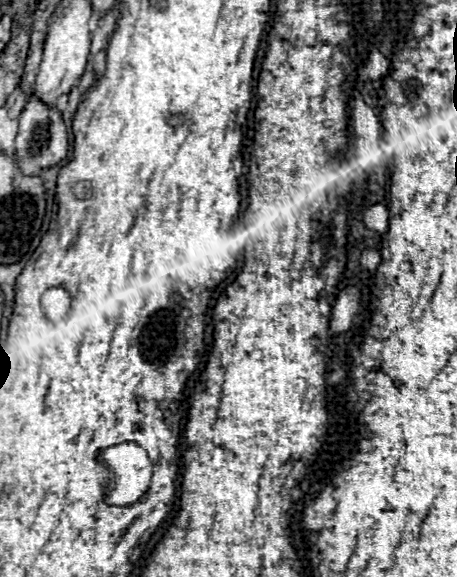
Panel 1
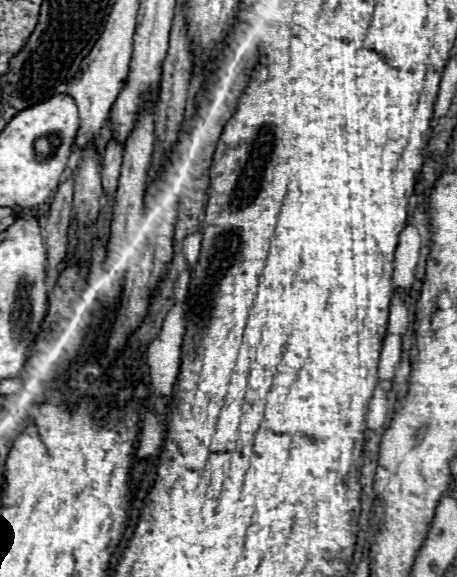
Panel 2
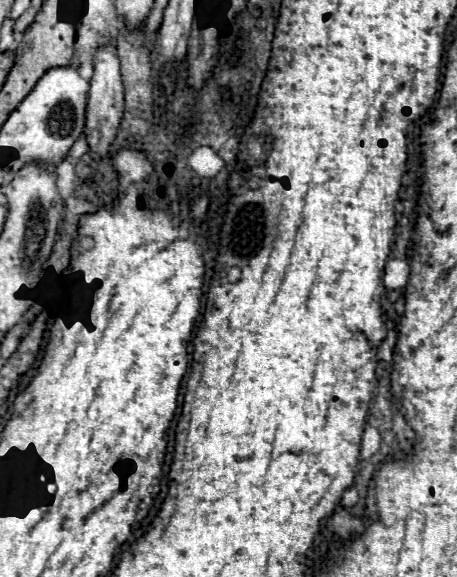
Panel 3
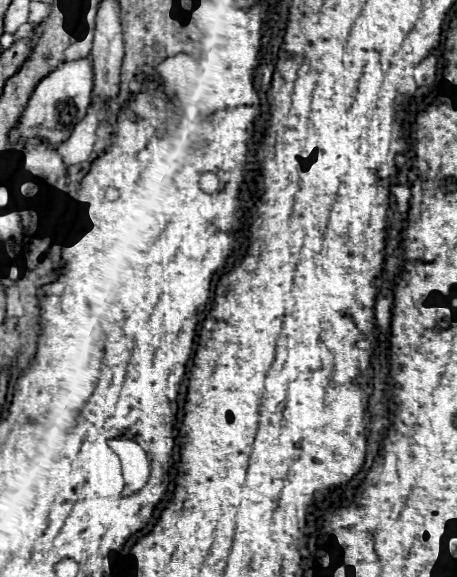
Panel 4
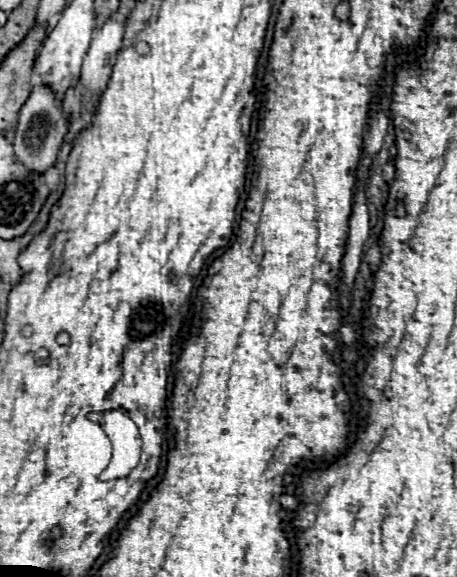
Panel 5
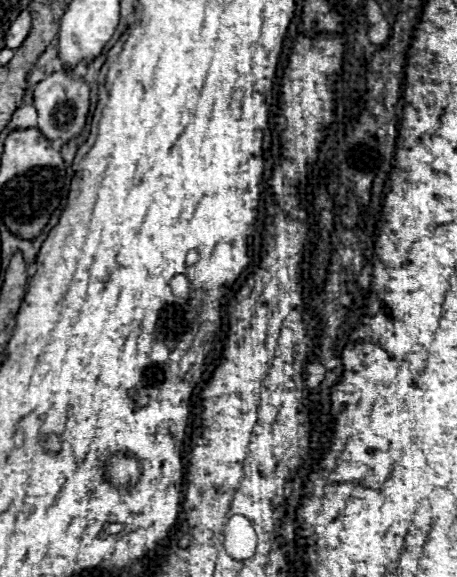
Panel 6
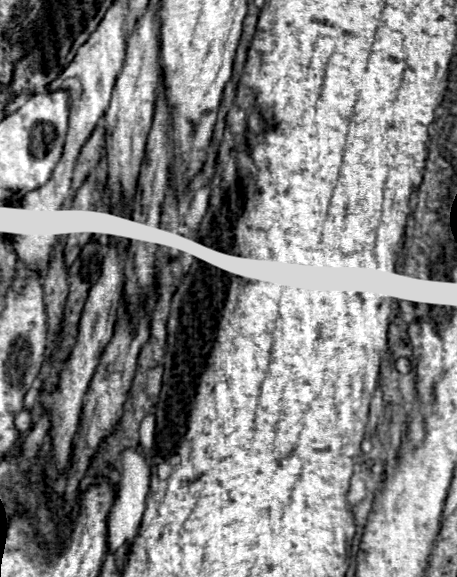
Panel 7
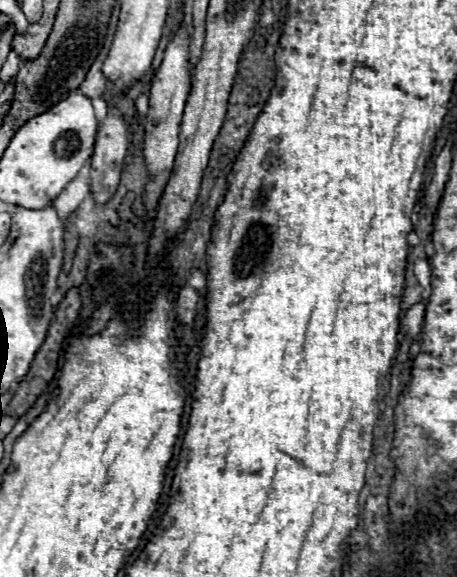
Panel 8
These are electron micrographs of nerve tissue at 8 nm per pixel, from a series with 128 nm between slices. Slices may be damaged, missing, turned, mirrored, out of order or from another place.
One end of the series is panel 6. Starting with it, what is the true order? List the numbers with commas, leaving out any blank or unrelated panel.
6, 1, 5, 4, 3, 8, 2, 7

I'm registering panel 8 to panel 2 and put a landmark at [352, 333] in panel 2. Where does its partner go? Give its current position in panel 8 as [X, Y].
[358, 354]

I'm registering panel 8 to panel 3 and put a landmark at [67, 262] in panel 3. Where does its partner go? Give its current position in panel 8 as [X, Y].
[76, 276]

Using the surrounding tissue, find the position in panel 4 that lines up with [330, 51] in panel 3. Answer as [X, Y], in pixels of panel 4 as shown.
[332, 46]

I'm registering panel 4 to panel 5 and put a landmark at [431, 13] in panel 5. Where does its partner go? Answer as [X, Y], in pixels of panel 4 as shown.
[441, 31]

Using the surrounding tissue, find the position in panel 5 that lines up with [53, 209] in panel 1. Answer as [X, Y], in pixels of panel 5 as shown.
[60, 174]

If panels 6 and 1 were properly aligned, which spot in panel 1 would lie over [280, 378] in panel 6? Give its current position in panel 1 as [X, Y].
[278, 377]

